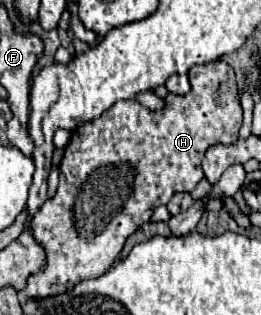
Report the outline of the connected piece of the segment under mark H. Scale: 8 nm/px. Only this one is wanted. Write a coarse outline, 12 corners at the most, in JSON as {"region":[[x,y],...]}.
{"region":[[224,60],[162,112],[78,126],[32,218],[26,296],[104,274],[146,214],[238,140]]}

